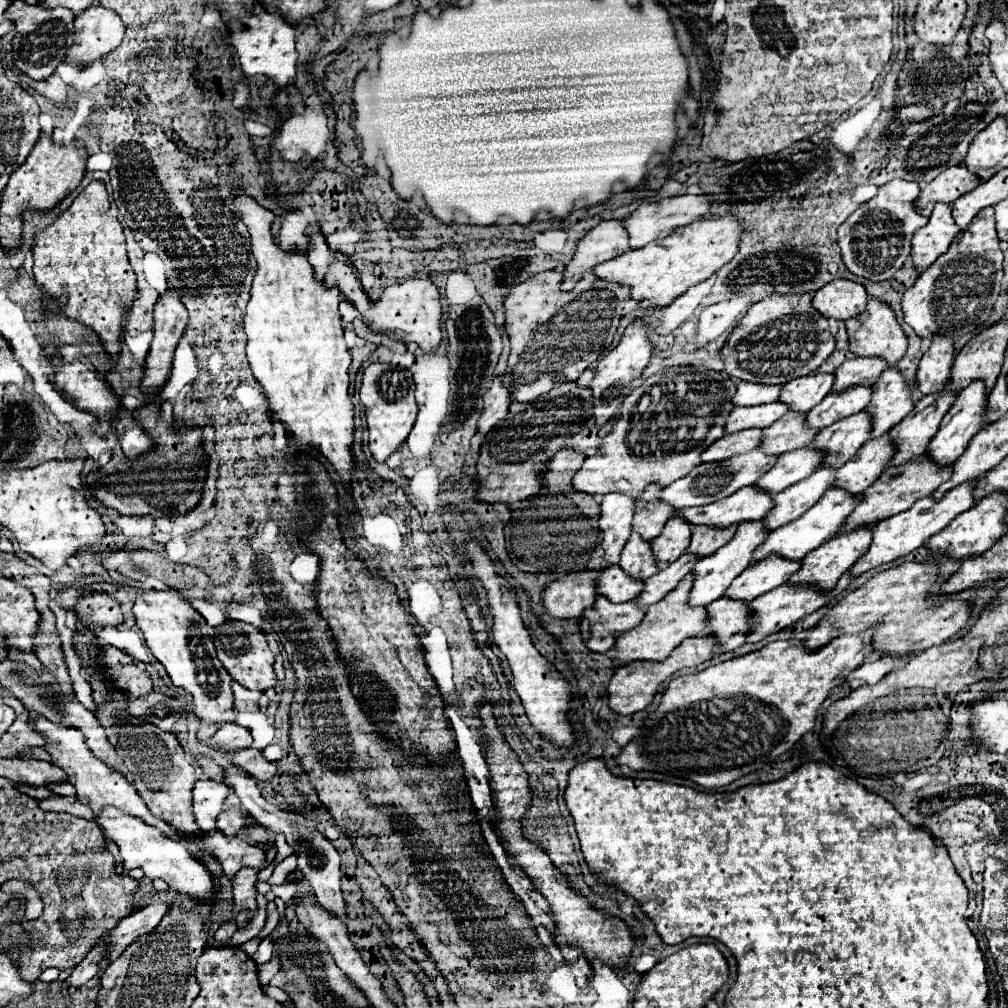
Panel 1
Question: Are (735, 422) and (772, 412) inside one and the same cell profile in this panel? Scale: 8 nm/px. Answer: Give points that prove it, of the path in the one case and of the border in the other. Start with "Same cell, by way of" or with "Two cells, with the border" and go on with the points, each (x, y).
Same cell, by way of (753, 419)

